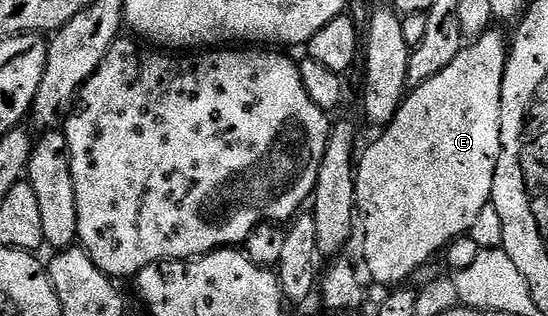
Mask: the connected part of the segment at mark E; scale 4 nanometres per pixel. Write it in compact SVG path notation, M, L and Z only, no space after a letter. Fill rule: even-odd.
M490 28L481 38L475 39L471 44L465 45L463 50L438 72L438 76L430 76L422 85L415 87L405 97L403 104L398 108L394 120L389 126L379 131L380 138L376 138L359 155L355 163L356 171L356 208L359 217L364 217L364 266L372 277L373 283L389 288L395 287L395 282L404 282L415 275L420 266L427 266L433 261L436 253L443 251L456 238L463 238L468 230L484 214L484 209L489 209L494 188L494 172L500 159L500 101L502 100L502 80L504 79L504 66L508 62L509 47L506 38Z

